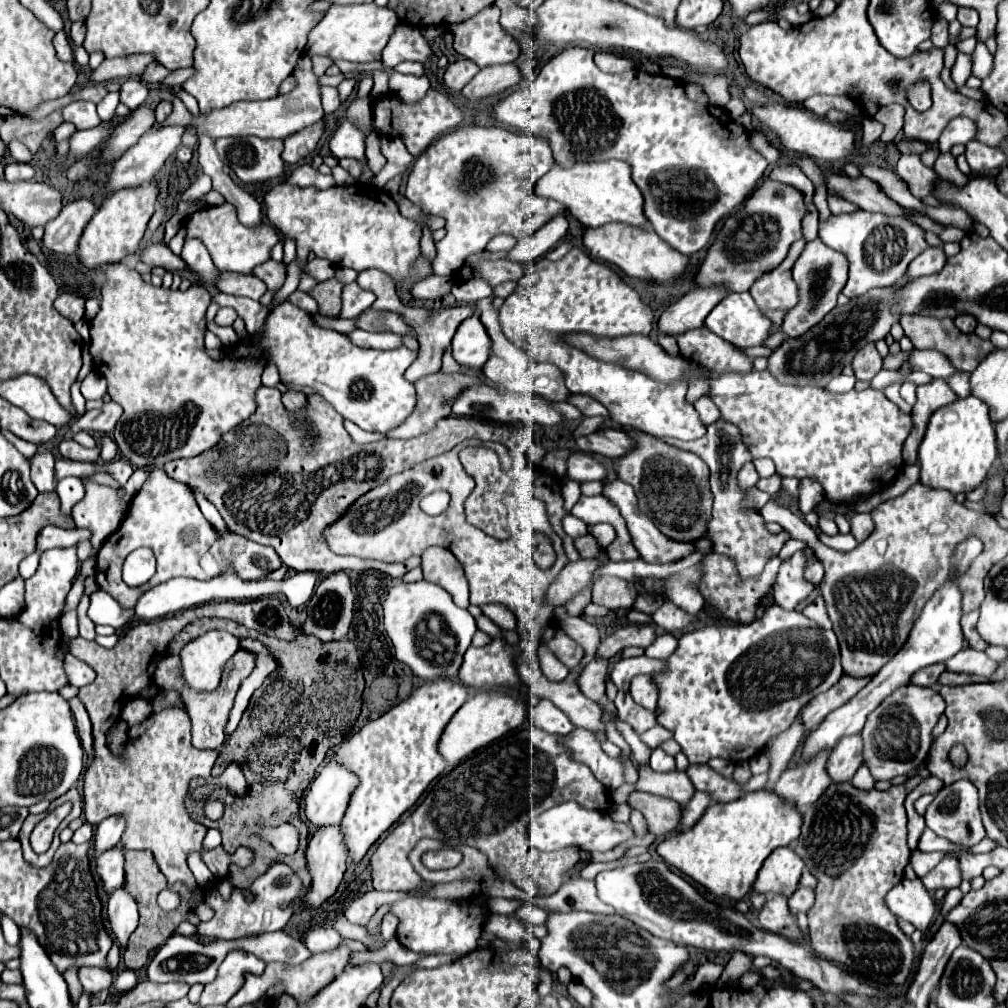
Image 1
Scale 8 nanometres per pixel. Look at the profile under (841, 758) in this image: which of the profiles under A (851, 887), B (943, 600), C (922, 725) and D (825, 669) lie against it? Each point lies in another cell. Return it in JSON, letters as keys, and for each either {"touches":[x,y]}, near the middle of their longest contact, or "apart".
{"A":{"touches":[841,781]},"B":{"touches":[842,737]},"C":{"touches":[863,745]},"D":"apart"}

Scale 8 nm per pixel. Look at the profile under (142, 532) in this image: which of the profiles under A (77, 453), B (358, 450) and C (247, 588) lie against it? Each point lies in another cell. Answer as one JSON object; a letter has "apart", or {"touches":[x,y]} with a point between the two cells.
{"A":"apart","B":{"touches":[258,543]},"C":{"touches":[195,579]}}

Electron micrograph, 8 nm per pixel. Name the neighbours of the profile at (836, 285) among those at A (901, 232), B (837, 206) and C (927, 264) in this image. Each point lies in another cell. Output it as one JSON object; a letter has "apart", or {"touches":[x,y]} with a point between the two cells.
{"A":{"touches":[848,270]},"B":"apart","C":"apart"}

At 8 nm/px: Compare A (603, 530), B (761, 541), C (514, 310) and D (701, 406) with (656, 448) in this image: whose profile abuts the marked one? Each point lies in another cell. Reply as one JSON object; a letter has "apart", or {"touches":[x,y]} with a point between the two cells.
{"A":"apart","B":{"touches":[708,477]},"C":{"touches":[641,431]},"D":"apart"}

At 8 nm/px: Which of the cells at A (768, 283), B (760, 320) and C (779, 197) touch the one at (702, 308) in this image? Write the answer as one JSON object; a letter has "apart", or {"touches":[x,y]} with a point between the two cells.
{"A":"apart","B":{"touches":[713,308]},"C":{"touches":[713,284]}}

